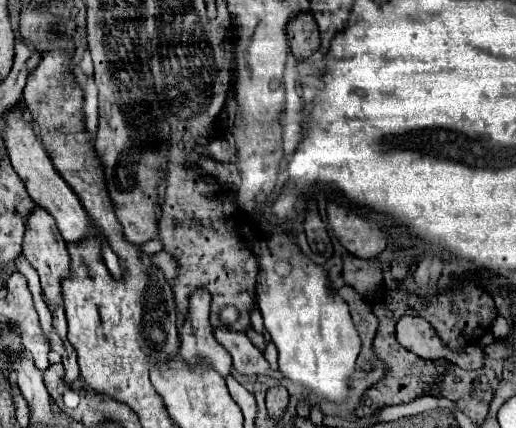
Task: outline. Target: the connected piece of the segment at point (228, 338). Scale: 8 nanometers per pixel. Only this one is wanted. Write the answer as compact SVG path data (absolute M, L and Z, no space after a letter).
M217 327L215 339L231 353L233 367L243 375L269 375L275 379L283 379L279 371L271 371L263 353L249 341L243 331L231 331L229 327Z

